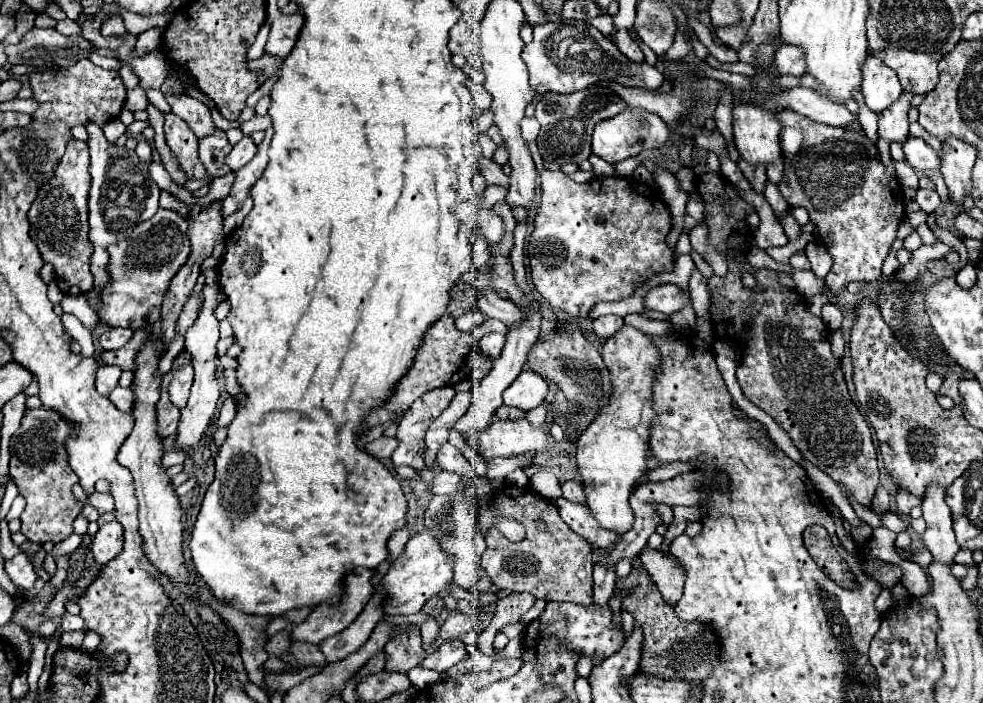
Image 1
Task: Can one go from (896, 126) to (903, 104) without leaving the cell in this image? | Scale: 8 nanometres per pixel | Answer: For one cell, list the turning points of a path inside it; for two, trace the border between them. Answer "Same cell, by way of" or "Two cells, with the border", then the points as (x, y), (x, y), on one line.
Same cell, by way of (897, 115)

